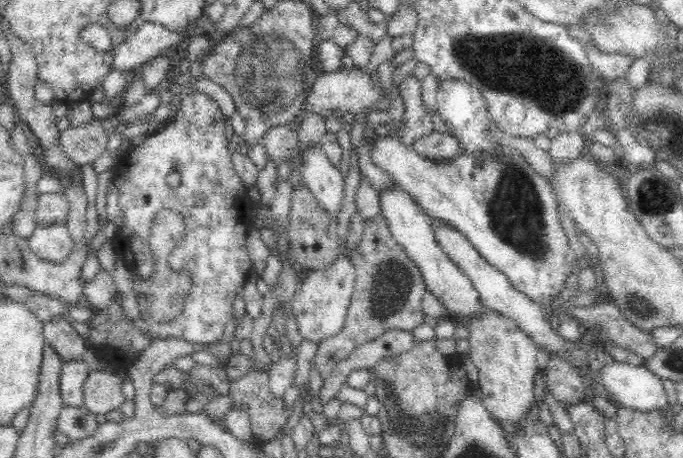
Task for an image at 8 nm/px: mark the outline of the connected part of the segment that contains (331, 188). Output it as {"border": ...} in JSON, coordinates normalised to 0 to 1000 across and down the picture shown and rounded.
{"border":[[[469,312],[454,317],[438,345],[444,400],[493,485],[504,415],[501,378],[480,349]]]}

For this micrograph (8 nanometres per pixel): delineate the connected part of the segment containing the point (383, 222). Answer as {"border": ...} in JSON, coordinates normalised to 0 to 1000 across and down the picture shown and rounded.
{"border":[[[553,465],[533,487],[530,524],[515,544],[515,581],[520,618],[501,716],[464,751],[460,790],[473,830],[480,830],[486,808],[510,782],[526,755],[559,734],[571,718],[603,723],[621,707],[618,651],[627,635],[621,605],[609,574],[580,531],[567,480]]]}

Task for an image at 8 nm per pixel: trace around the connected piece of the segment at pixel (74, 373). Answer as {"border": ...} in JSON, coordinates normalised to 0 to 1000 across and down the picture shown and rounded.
{"border":[[[122,784],[92,790],[86,849],[94,886],[100,891],[117,891],[122,886],[122,843],[133,810],[129,793]]]}

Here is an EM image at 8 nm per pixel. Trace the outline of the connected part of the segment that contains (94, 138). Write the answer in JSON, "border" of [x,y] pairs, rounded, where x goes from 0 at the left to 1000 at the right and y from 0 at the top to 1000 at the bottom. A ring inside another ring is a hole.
{"border":[[[142,258],[130,271],[86,288],[86,317],[114,365],[136,358],[155,330],[157,308],[158,290],[151,286],[149,262]]]}

